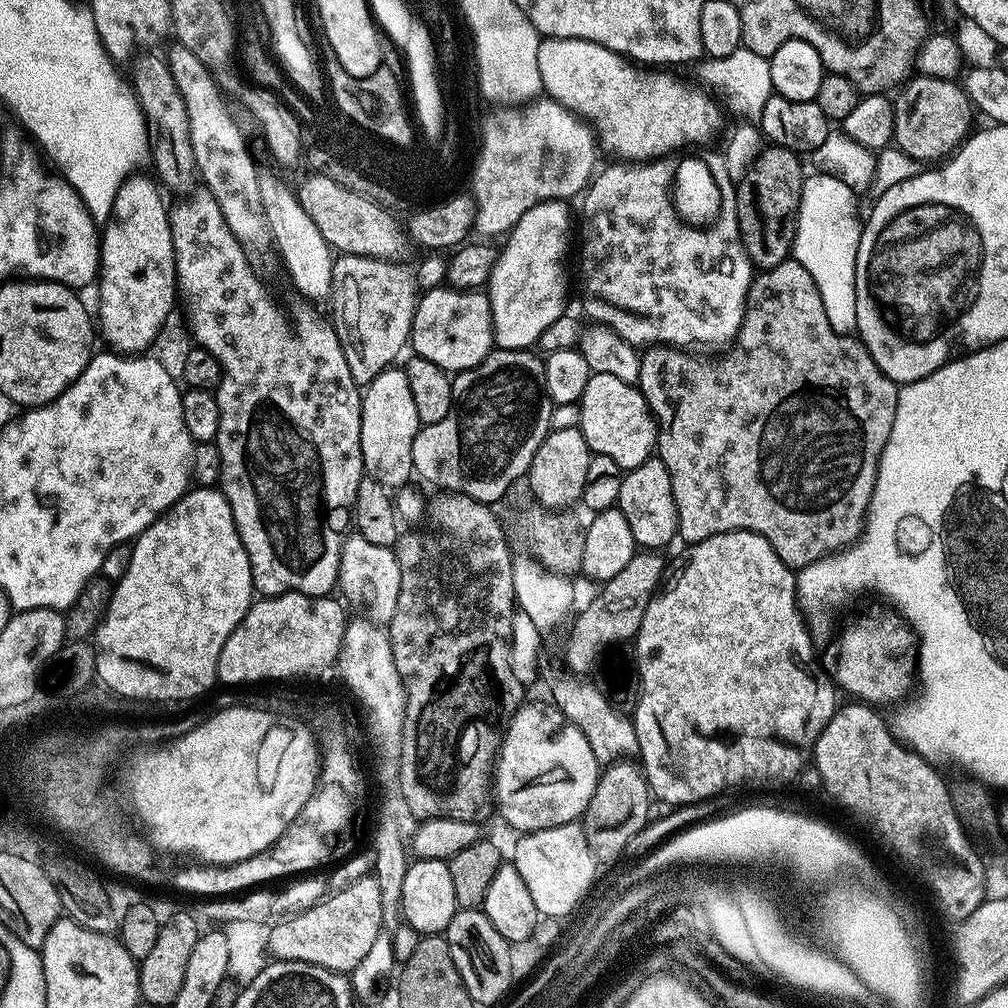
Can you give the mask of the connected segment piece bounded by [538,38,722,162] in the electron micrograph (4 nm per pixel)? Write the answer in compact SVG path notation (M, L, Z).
M578 38L554 40L541 39L538 50L538 70L541 89L551 99L571 108L572 111L590 122L597 133L608 136L608 144L617 152L617 157L628 162L643 162L657 156L674 152L683 144L700 144L716 132L720 124L721 107L699 87L691 88L684 80L671 76L668 70L649 70L637 66L633 61L619 56L598 42L586 42Z

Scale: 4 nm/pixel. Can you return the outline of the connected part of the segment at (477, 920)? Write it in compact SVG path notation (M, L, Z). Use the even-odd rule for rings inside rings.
M462 908L450 918L447 928L442 933L450 946L450 958L454 958L454 966L458 966L458 974L466 986L466 990L476 1000L494 1000L503 992L508 984L508 973L513 964L513 947L498 930L494 930L494 922L480 908Z

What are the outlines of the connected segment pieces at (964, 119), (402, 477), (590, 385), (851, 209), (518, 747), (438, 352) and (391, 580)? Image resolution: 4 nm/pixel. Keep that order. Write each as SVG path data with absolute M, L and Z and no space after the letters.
M916 74L896 94L892 106L894 110L894 144L914 160L943 161L945 158L951 157L973 131L973 104L963 87L955 79L943 80Z
M403 367L382 370L364 389L360 397L360 445L367 475L382 482L389 490L399 489L413 479L412 451L414 438L421 430L418 409L410 395L410 382Z
M592 372L586 382L586 390L580 395L580 432L586 438L589 449L595 455L614 458L621 470L637 468L653 455L656 446L656 418L648 408L648 403L640 393L636 384L622 382L622 378L614 378L614 374L605 372Z
M816 172L805 175L800 195L800 213L796 219L796 237L792 243L792 256L799 264L806 266L810 278L814 278L818 294L822 294L826 319L837 330L843 329L843 324L851 325L856 315L856 259L862 231L862 216L856 213L856 196L854 189L830 174Z
M525 702L521 704L520 709L512 713L507 724L508 733L503 733L494 759L494 775L490 780L494 808L496 804L501 818L510 827L517 828L517 833L520 834L579 821L588 808L602 771L600 761L594 758L594 750L590 750L590 742L586 742L578 726L571 724L563 712L559 712L551 702Z
M451 286L427 289L416 302L410 348L415 355L426 358L426 362L434 362L434 366L449 374L465 372L467 368L481 364L494 348L492 310L487 295L480 290L461 290Z
M352 534L352 537L345 539L340 545L340 574L338 577L339 591L344 591L345 596L354 600L365 612L367 619L381 625L387 625L388 621L394 618L394 610L398 606L398 590L402 582L400 563L395 551L386 546L374 546L374 542L366 542L359 534Z

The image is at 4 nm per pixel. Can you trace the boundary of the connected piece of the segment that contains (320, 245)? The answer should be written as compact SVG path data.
M261 179L260 193L262 206L266 210L266 222L272 232L275 251L280 251L280 260L292 279L292 284L308 300L327 301L332 294L332 270L334 267L334 250L322 238L322 230L314 226L314 218L302 210L295 191L286 188L276 180Z

